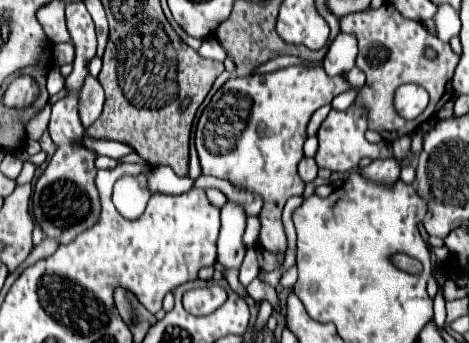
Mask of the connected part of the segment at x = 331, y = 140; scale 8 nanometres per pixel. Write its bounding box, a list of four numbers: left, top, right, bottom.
[315,104,393,172]

